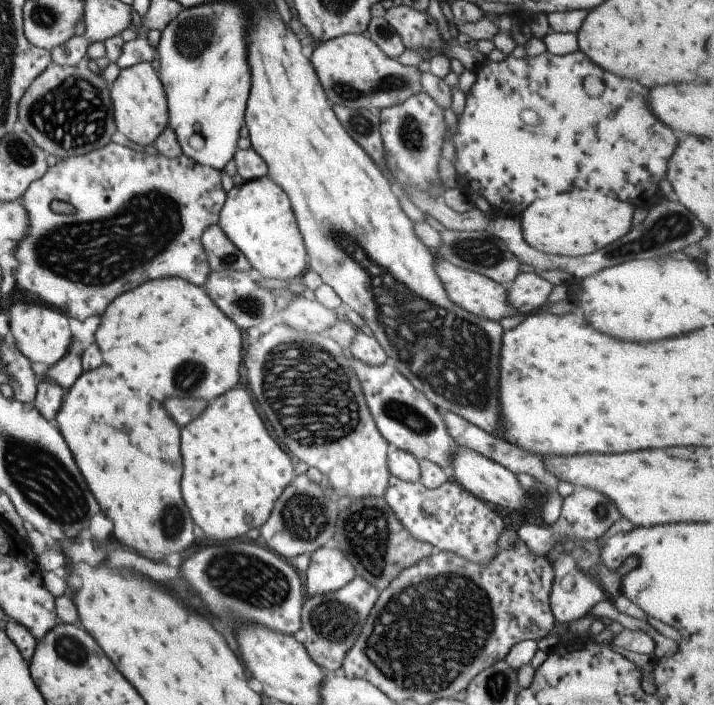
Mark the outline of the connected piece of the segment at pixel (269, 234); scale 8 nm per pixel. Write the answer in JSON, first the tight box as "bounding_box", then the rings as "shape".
{"bounding_box":[218,174,307,280],"shape":[[[266,174],[262,177],[234,184],[218,214],[218,225],[223,234],[241,251],[263,278],[287,280],[299,278],[307,269],[306,250],[297,228],[289,199]]]}

